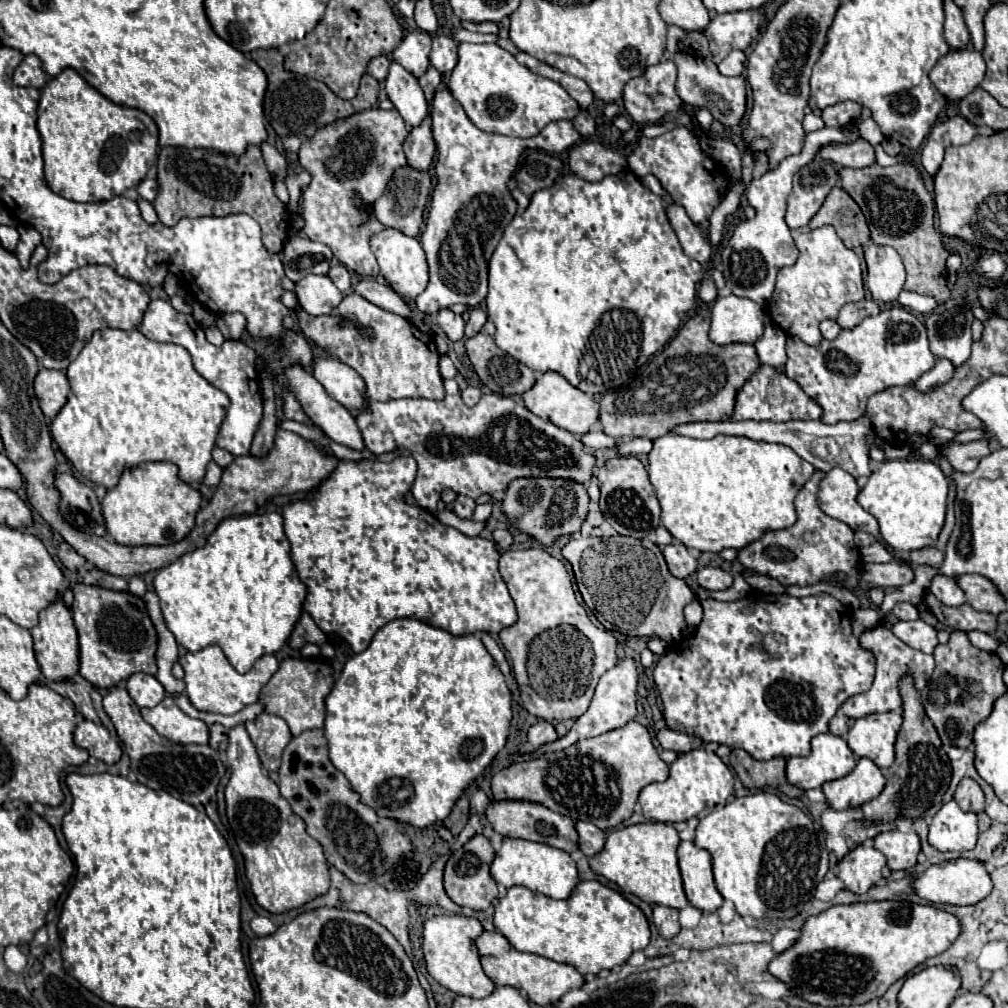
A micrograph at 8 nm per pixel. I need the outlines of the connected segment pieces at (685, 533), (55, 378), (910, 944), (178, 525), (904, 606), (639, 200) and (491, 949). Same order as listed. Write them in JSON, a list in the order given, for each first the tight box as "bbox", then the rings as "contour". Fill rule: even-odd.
[{"bbox":[648,433,814,553],"contour":[[[670,433],[654,441],[648,473],[662,505],[662,523],[672,537],[690,549],[720,553],[726,547],[742,549],[770,529],[792,527],[796,523],[794,499],[802,485],[812,477],[814,467],[798,457],[790,447],[778,443],[728,435],[716,435],[714,439],[692,439]]]},{"bbox":[34,369,70,419],"contour":[[[40,369],[34,379],[34,393],[44,415],[52,419],[64,407],[70,393],[66,373],[56,369]]]},{"bbox":[768,901,962,1007],"contour":[[[870,901],[852,905],[834,905],[816,917],[808,917],[800,939],[780,953],[768,965],[768,971],[790,985],[796,995],[810,1003],[834,1007],[834,1005],[854,1005],[866,1003],[870,999],[882,997],[892,983],[906,977],[914,967],[926,959],[944,953],[960,935],[962,927],[954,915],[934,905],[910,905],[904,901]]]},{"bbox":[102,463,200,545],"contour":[[[142,463],[126,469],[120,483],[106,493],[102,513],[108,533],[120,545],[172,545],[192,531],[200,501],[200,491],[180,481],[174,463]]]},{"bbox":[892,603,920,619],"contour":[[[896,603],[894,609],[892,609],[892,613],[898,619],[918,619],[920,617],[918,615],[918,609],[914,605],[910,605],[910,603]]]},{"bbox":[486,169,704,395],"contour":[[[624,169],[618,175],[608,175],[598,183],[588,183],[570,173],[570,175],[564,175],[552,187],[536,191],[530,197],[528,209],[522,215],[516,215],[512,219],[512,223],[506,227],[506,231],[490,259],[490,275],[488,275],[490,291],[486,297],[486,311],[488,311],[488,317],[496,325],[494,339],[502,351],[506,351],[516,361],[530,367],[532,371],[540,371],[540,373],[558,371],[580,391],[584,391],[588,395],[602,395],[610,389],[624,385],[648,361],[650,355],[660,351],[676,335],[680,323],[684,321],[688,311],[694,307],[696,283],[702,281],[702,277],[704,277],[702,265],[696,259],[690,259],[682,251],[682,245],[666,219],[666,203],[658,195],[648,191],[630,169]]]},{"bbox":[476,931,584,1007],"contour":[[[484,931],[478,939],[476,939],[476,947],[480,951],[480,961],[482,961],[482,967],[484,967],[484,973],[496,983],[496,985],[510,985],[510,987],[516,987],[520,989],[530,1001],[538,1003],[538,1005],[544,1005],[544,1007],[550,1007],[550,1005],[556,1005],[560,1001],[562,995],[566,995],[568,991],[572,989],[578,989],[584,985],[584,977],[572,967],[572,965],[566,965],[566,963],[556,963],[552,959],[546,959],[546,957],[540,957],[540,955],[532,955],[532,953],[520,953],[516,951],[508,939],[494,931]]]}]

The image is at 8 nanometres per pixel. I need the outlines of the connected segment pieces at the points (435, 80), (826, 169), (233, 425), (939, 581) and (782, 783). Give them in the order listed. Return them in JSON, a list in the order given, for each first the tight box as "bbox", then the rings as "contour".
[{"bbox":[418,67,442,103],"contour":[[[428,67],[428,71],[426,71],[418,81],[420,81],[420,87],[422,87],[428,103],[430,103],[432,97],[434,97],[434,93],[436,93],[436,89],[438,89],[440,83],[442,83],[442,75],[440,75],[434,67]]]},{"bbox":[784,159,838,229],"contour":[[[814,159],[794,175],[794,187],[788,195],[784,221],[790,229],[800,229],[810,223],[826,195],[838,185],[838,169],[832,161]]]},{"bbox":[138,299,262,457],"contour":[[[164,299],[150,301],[150,305],[144,313],[144,319],[138,325],[138,331],[142,331],[142,335],[146,335],[152,341],[176,343],[176,345],[182,345],[184,349],[188,349],[196,371],[230,397],[230,407],[222,421],[216,445],[230,451],[234,457],[248,455],[254,433],[262,419],[262,397],[258,391],[258,379],[256,379],[256,369],[254,369],[256,351],[250,349],[248,345],[244,345],[242,341],[232,341],[232,339],[224,341],[220,347],[208,343],[200,323],[192,315],[184,315],[184,313],[176,311],[170,305],[170,301],[164,301]]]},{"bbox":[930,575,966,605],"contour":[[[934,575],[932,583],[930,583],[930,591],[936,595],[938,601],[946,603],[946,605],[962,605],[966,603],[966,595],[962,595],[962,589],[956,583],[956,577],[950,575]]]},{"bbox":[730,749,804,797],"contour":[[[732,749],[730,765],[734,767],[736,775],[742,779],[744,787],[760,789],[760,787],[774,787],[788,797],[804,797],[804,789],[794,787],[786,781],[786,759],[774,757],[770,761],[756,761],[742,749]]]}]

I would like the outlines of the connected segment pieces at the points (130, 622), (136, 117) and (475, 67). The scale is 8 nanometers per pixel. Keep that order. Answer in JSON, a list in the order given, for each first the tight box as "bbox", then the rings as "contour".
[{"bbox":[72,583,158,689],"contour":[[[76,583],[72,593],[72,617],[80,639],[80,675],[84,679],[88,679],[96,689],[112,689],[138,671],[156,675],[158,635],[142,599],[132,593],[84,583]]]},{"bbox":[38,69,158,201],"contour":[[[64,69],[40,91],[38,131],[50,189],[72,201],[108,201],[138,185],[154,165],[158,127],[140,109],[112,103],[74,69]]]},{"bbox":[448,43,580,137],"contour":[[[460,43],[458,63],[450,73],[448,89],[464,107],[470,121],[486,133],[532,137],[544,125],[560,119],[574,119],[580,111],[580,105],[558,81],[520,65],[512,53],[496,43]]]}]

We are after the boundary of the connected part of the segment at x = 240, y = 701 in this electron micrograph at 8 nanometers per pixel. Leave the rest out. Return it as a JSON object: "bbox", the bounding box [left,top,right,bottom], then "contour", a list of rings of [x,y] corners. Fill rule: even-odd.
{"bbox":[180,645,278,715],"contour":[[[210,645],[204,647],[196,653],[186,653],[180,659],[186,675],[184,675],[184,683],[186,683],[186,695],[190,699],[190,703],[198,709],[198,711],[206,711],[206,713],[222,713],[222,715],[234,715],[238,711],[242,711],[246,705],[254,703],[260,695],[260,689],[270,681],[270,677],[276,673],[278,665],[276,665],[276,657],[274,655],[262,655],[254,667],[248,673],[238,673],[228,659],[224,657],[222,649],[218,645]]]}

